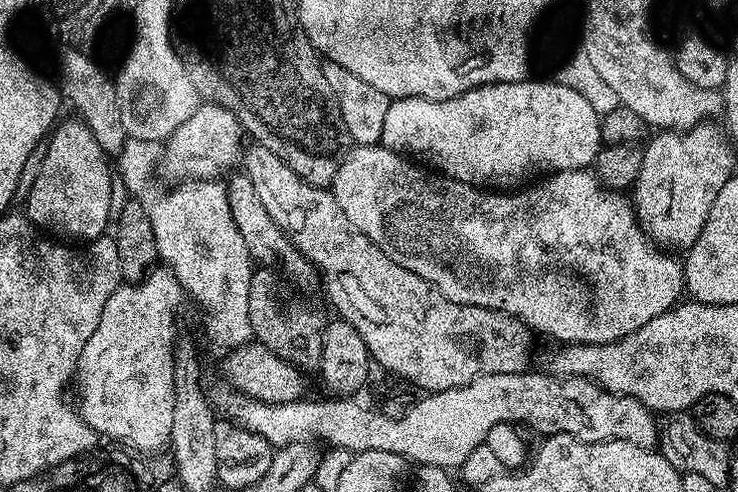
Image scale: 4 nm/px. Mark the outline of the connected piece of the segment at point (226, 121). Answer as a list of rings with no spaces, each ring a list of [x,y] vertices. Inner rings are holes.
[[[201,103],[194,114],[174,130],[164,148],[164,168],[177,181],[220,180],[233,171],[242,160],[242,129],[238,118],[217,104]]]

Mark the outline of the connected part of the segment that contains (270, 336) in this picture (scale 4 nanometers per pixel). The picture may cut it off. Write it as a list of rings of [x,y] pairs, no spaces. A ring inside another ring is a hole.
[[[257,267],[250,278],[248,313],[253,337],[270,350],[274,350],[278,358],[290,362],[295,368],[319,369],[326,316],[323,316],[318,309],[296,300],[297,289],[289,284],[279,271],[271,272],[268,268],[271,267]]]

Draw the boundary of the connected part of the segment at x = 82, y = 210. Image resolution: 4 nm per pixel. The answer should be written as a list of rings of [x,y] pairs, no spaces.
[[[80,118],[68,120],[65,124],[63,124],[63,122],[57,123],[55,127],[53,127],[47,139],[49,142],[49,150],[46,153],[46,158],[43,159],[42,170],[39,171],[38,178],[35,179],[34,186],[30,189],[30,194],[26,201],[26,207],[28,207],[28,209],[26,209],[26,215],[37,228],[43,230],[45,233],[51,234],[53,237],[63,238],[68,242],[91,242],[96,240],[98,237],[105,235],[105,233],[109,231],[110,221],[114,216],[114,208],[112,210],[112,176],[114,180],[114,168],[113,165],[112,168],[108,165],[108,162],[110,162],[110,156],[104,152],[102,146],[100,146],[97,139],[94,138],[94,134],[91,132],[90,128],[88,128],[84,121]]]

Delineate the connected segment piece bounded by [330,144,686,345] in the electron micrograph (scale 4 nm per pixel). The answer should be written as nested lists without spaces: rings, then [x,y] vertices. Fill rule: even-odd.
[[[361,144],[351,150],[352,153],[349,151],[341,159],[330,185],[331,194],[338,206],[342,206],[346,218],[350,218],[354,227],[366,234],[370,242],[374,242],[386,255],[394,258],[398,266],[406,266],[406,270],[418,274],[418,278],[426,278],[426,282],[433,284],[441,294],[454,302],[493,308],[495,312],[502,312],[506,316],[517,316],[533,333],[540,335],[541,332],[542,335],[549,336],[552,342],[559,342],[561,345],[610,344],[634,334],[634,330],[646,326],[646,322],[650,322],[655,316],[661,316],[662,313],[675,308],[685,295],[683,263],[672,257],[675,255],[661,250],[653,240],[648,239],[647,232],[640,227],[636,218],[631,199],[623,191],[605,188],[597,180],[595,171],[575,168],[565,172],[553,172],[547,178],[528,186],[533,188],[525,187],[523,190],[512,190],[505,194],[500,190],[485,190],[466,182],[451,180],[450,177],[429,170],[380,144]]]

